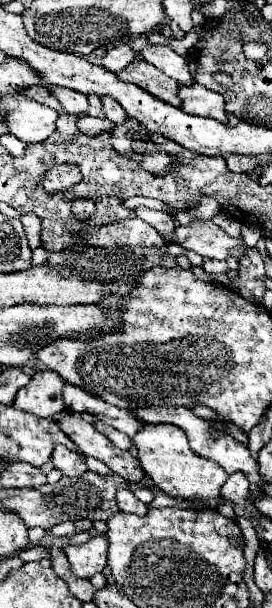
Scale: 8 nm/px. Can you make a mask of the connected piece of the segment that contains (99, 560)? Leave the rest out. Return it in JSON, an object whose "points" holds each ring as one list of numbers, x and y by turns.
{"points":[[93,536,81,546,65,546,63,552,79,578,91,578,107,566,107,546,109,542,105,536]]}

